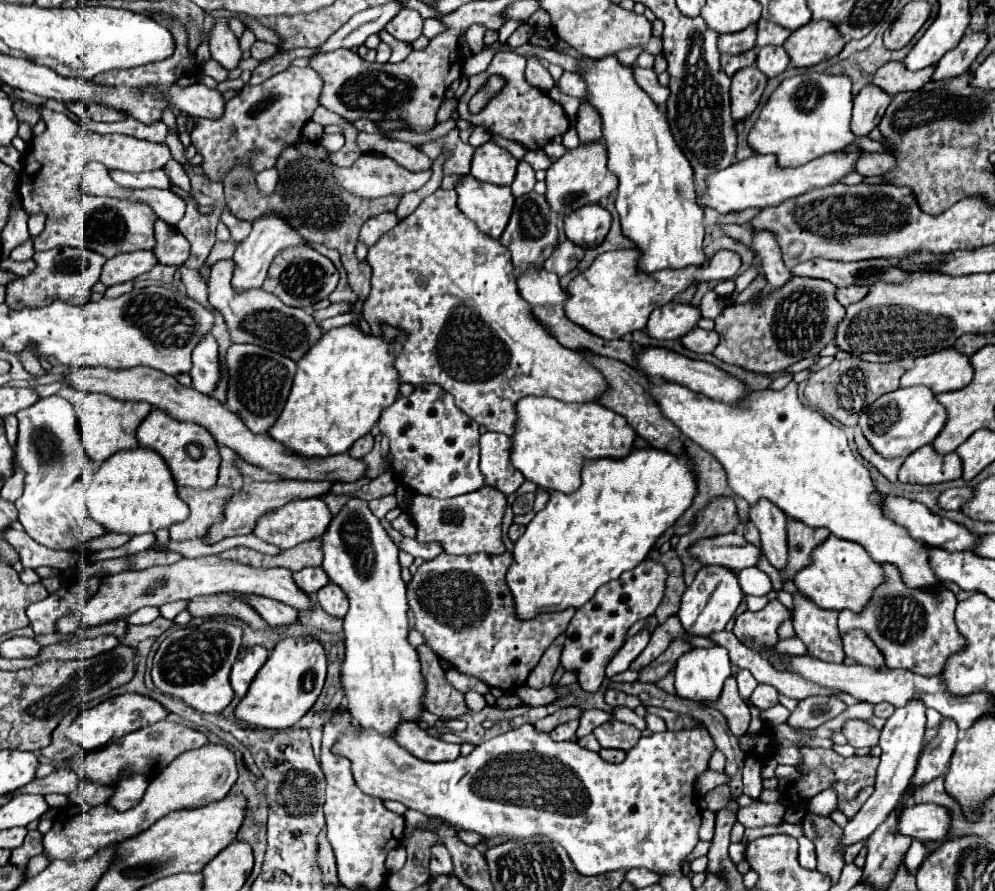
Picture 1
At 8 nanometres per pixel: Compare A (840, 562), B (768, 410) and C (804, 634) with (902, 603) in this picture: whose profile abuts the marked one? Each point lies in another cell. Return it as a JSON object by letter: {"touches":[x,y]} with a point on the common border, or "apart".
{"A":{"touches":[870,597]},"B":{"touches":[904,581]},"C":{"touches":[837,625]}}

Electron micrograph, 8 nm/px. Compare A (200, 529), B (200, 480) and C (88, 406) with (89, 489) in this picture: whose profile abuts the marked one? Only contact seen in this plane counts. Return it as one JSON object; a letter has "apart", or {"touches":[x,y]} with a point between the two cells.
{"A":{"touches":[186,504]},"B":{"touches":[164,462]},"C":{"touches":[114,454]}}

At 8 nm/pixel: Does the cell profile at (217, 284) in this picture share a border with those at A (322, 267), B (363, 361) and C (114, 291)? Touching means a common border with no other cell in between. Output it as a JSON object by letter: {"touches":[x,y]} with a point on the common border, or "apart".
{"A":{"touches":[281,300]},"B":{"touches":[309,346]},"C":"apart"}

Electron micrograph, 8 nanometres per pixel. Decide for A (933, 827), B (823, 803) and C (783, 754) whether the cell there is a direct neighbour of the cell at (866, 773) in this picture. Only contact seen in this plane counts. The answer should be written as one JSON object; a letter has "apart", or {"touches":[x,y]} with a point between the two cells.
{"A":"apart","B":{"touches":[823,790]},"C":{"touches":[800,757]}}

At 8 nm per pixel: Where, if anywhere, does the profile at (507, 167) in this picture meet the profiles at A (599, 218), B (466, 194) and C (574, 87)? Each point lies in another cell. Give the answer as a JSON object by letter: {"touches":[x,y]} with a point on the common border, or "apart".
{"A":"apart","B":{"touches":[488,182]},"C":"apart"}

